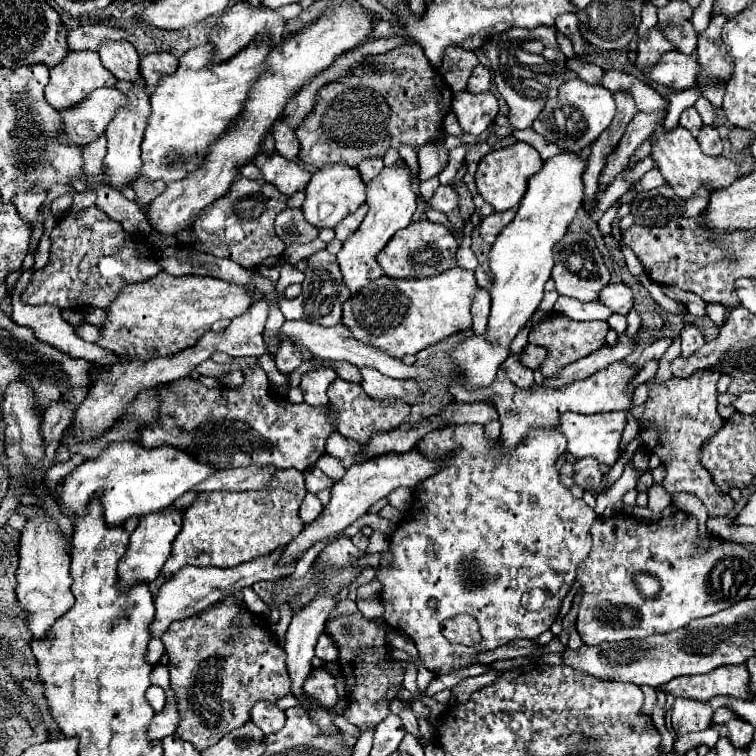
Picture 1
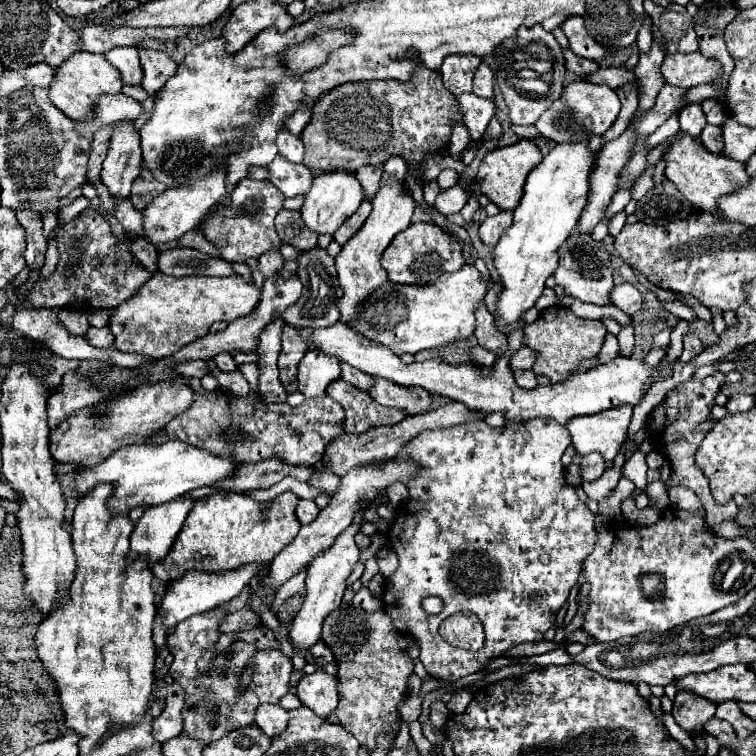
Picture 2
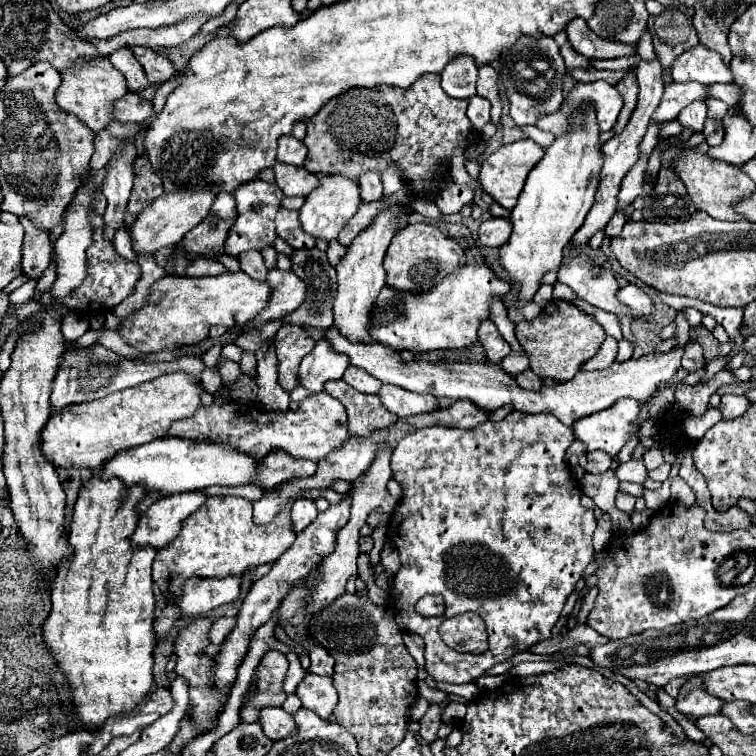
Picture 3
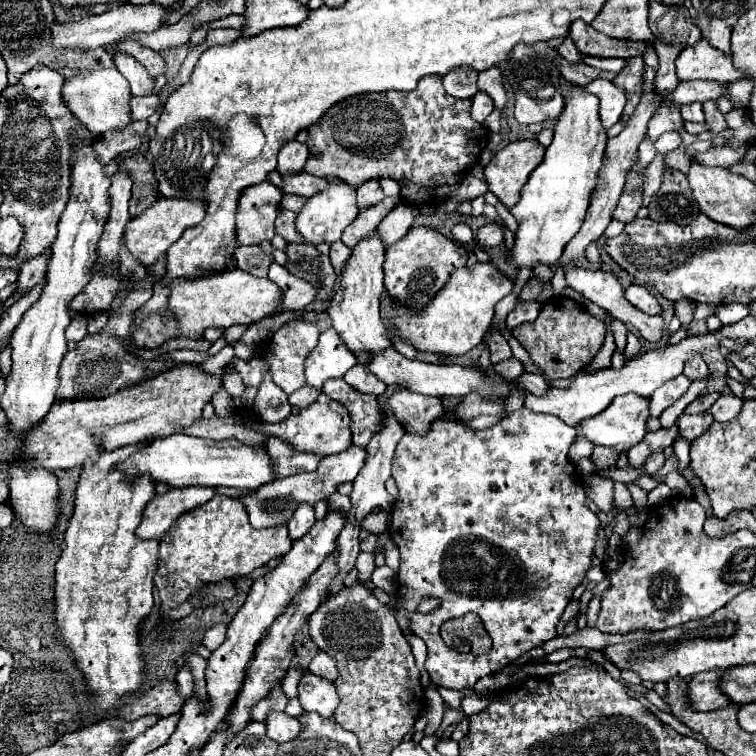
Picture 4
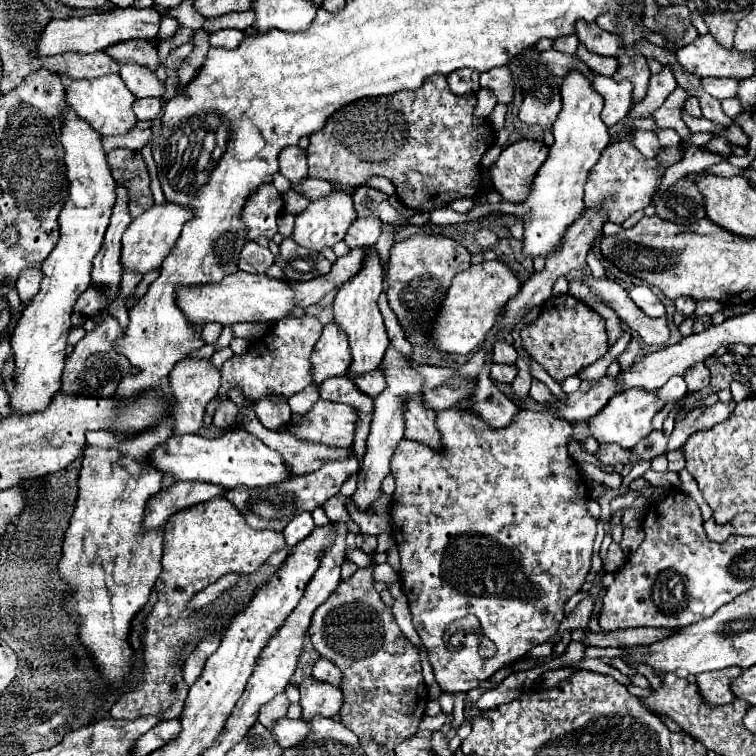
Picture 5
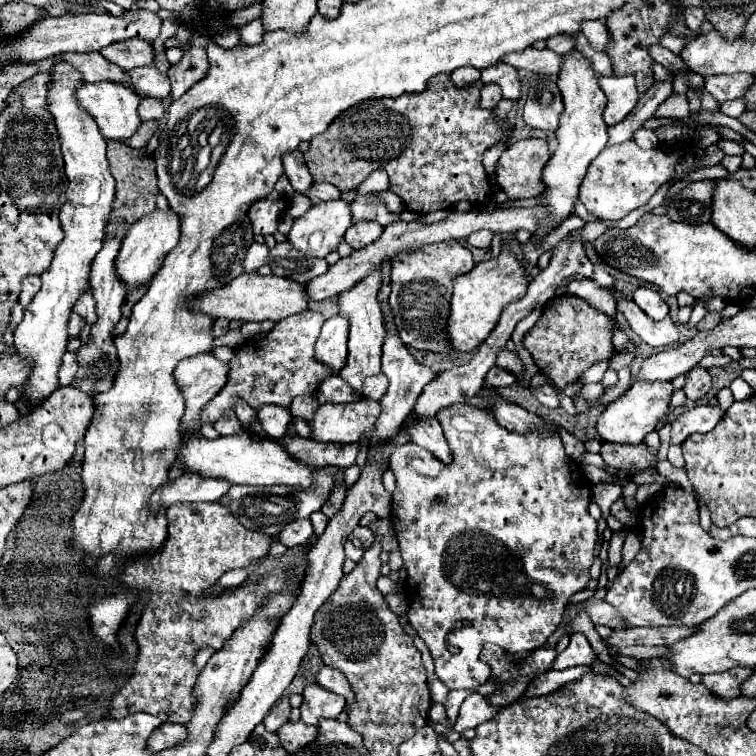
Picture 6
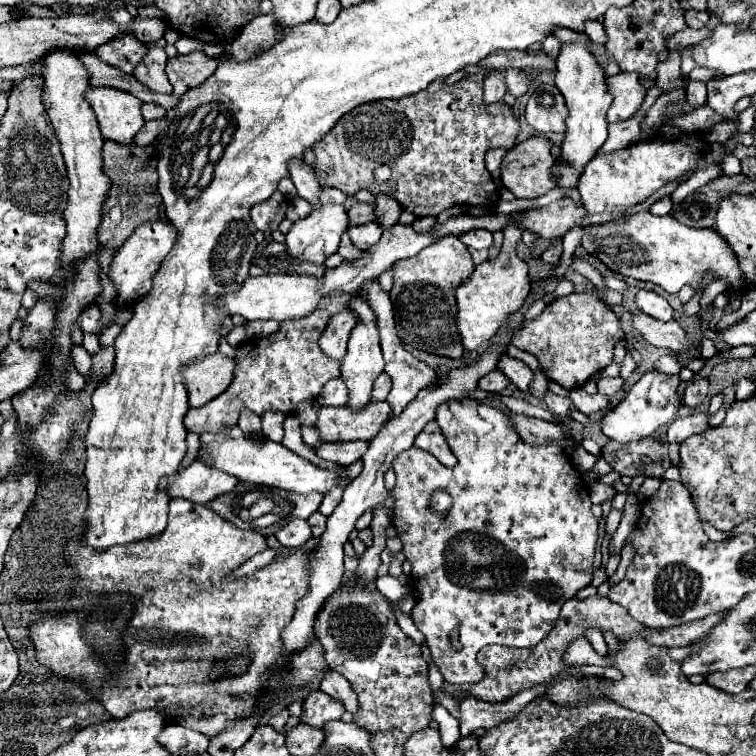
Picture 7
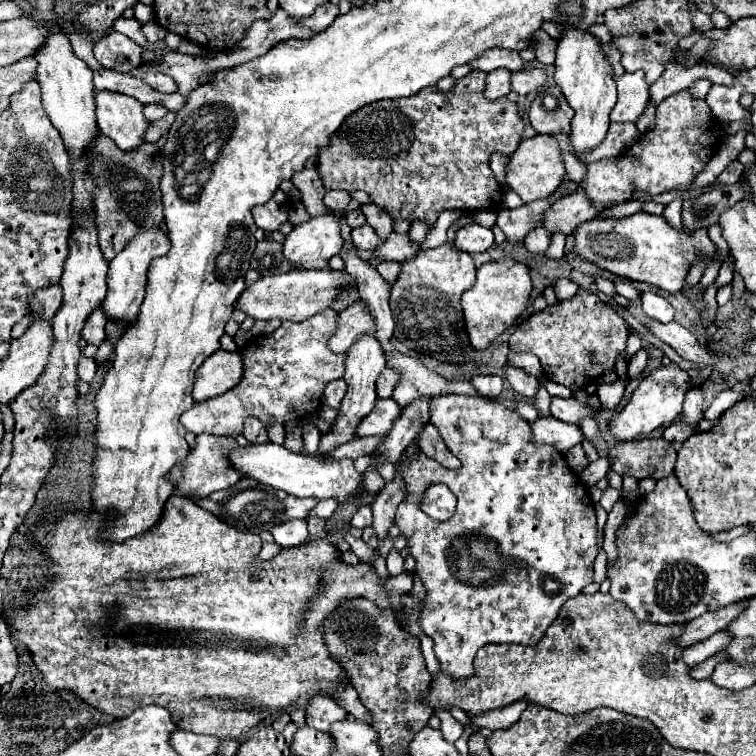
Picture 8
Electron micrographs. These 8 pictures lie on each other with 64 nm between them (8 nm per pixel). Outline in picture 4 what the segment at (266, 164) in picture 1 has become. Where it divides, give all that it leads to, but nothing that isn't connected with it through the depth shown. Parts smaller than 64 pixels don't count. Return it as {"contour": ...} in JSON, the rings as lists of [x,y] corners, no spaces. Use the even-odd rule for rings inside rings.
{"contour":[[[300,172],[300,174],[282,174],[282,192],[286,194],[298,194],[304,198],[314,196],[316,192],[322,192],[328,186],[328,180],[312,176],[308,172]]]}

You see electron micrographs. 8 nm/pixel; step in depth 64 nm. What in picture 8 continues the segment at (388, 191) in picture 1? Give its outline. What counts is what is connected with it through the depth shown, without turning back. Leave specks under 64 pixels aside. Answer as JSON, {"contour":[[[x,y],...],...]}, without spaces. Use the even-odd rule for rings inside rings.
{"contour":[[[358,336],[358,340],[348,348],[348,356],[346,356],[346,372],[344,372],[344,382],[348,384],[348,392],[342,400],[342,406],[340,406],[340,414],[338,414],[338,420],[334,424],[334,428],[326,434],[322,434],[320,438],[320,454],[328,454],[330,450],[334,450],[336,446],[348,442],[354,438],[354,428],[358,426],[358,422],[370,414],[370,410],[374,408],[378,396],[376,396],[376,390],[374,390],[374,382],[376,378],[380,376],[380,372],[384,370],[386,366],[386,358],[382,354],[382,348],[380,348],[380,342],[374,338],[374,336]]]}

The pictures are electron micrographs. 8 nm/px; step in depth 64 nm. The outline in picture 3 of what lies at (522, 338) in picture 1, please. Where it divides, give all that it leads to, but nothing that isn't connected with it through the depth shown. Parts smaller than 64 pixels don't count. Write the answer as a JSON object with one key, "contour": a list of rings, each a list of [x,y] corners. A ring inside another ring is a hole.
{"contour":[[[336,326],[328,328],[322,338],[328,344],[332,344],[336,352],[344,352],[352,366],[364,368],[380,382],[394,384],[412,392],[428,392],[436,398],[446,396],[452,400],[470,400],[482,410],[498,410],[504,406],[512,406],[512,410],[518,410],[522,414],[544,412],[544,414],[556,416],[566,426],[572,426],[572,422],[578,418],[584,418],[588,414],[614,406],[620,398],[636,398],[638,402],[644,402],[660,382],[670,380],[676,374],[682,358],[682,350],[676,350],[676,348],[666,354],[648,354],[642,358],[630,358],[626,362],[614,362],[606,370],[592,370],[592,372],[578,370],[572,380],[556,386],[546,386],[534,392],[534,390],[520,388],[516,380],[500,364],[494,364],[494,362],[426,362],[426,360],[404,362],[396,350],[380,342],[372,342],[372,344],[348,342]]]}

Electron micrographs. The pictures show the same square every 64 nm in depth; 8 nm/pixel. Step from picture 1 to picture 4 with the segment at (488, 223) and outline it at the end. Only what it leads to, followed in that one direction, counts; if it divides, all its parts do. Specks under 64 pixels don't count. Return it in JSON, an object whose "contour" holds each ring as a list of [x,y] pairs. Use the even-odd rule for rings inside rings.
{"contour":[[[498,222],[492,224],[484,224],[478,234],[476,240],[482,248],[492,248],[492,246],[500,246],[504,242],[504,226]]]}

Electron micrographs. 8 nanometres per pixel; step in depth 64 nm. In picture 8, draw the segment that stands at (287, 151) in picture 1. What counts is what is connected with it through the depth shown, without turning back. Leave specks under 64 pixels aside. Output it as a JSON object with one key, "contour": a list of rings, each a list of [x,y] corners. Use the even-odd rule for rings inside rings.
{"contour":[[[314,168],[300,170],[300,174],[292,176],[292,182],[300,190],[302,202],[306,206],[306,210],[310,212],[310,216],[318,216],[318,214],[326,212],[326,206],[322,204],[322,196],[324,196],[326,188]]]}

